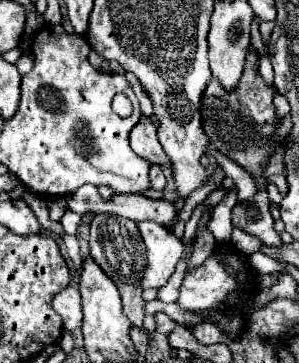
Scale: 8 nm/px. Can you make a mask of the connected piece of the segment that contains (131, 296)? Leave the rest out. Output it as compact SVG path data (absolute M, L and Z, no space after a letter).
M110 217L104 219L106 225L94 227L90 225L90 255L96 259L96 263L102 267L102 271L116 283L120 297L122 297L122 311L130 319L134 327L140 327L148 335L148 343L152 343L154 335L144 329L144 305L146 301L142 299L142 275L146 271L146 249L140 237L140 231L134 221L122 219L122 217Z

